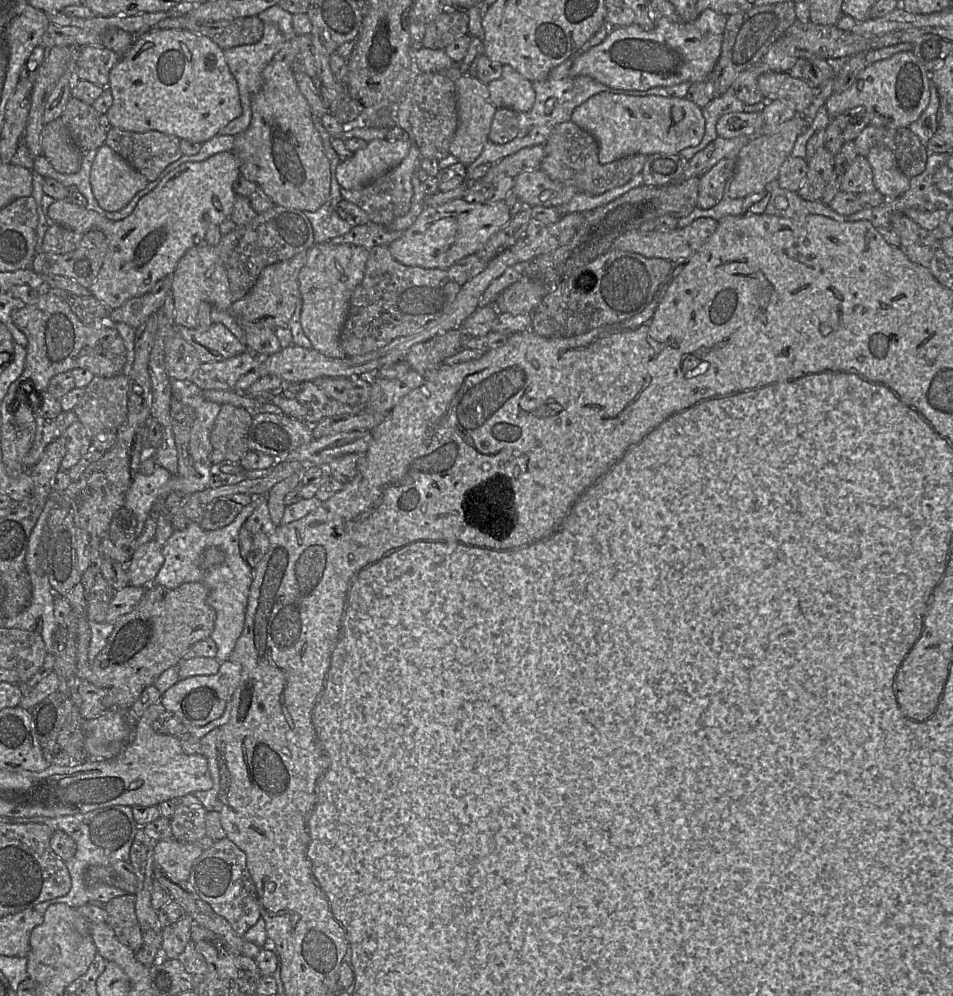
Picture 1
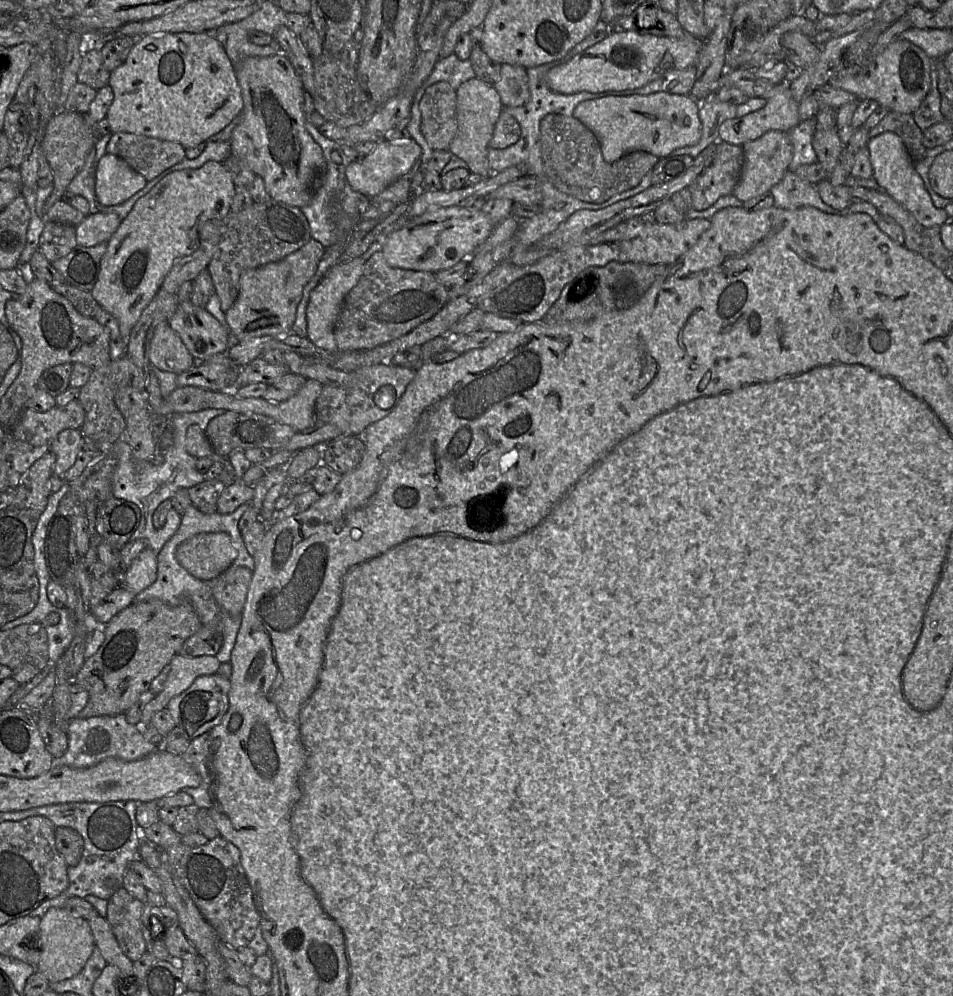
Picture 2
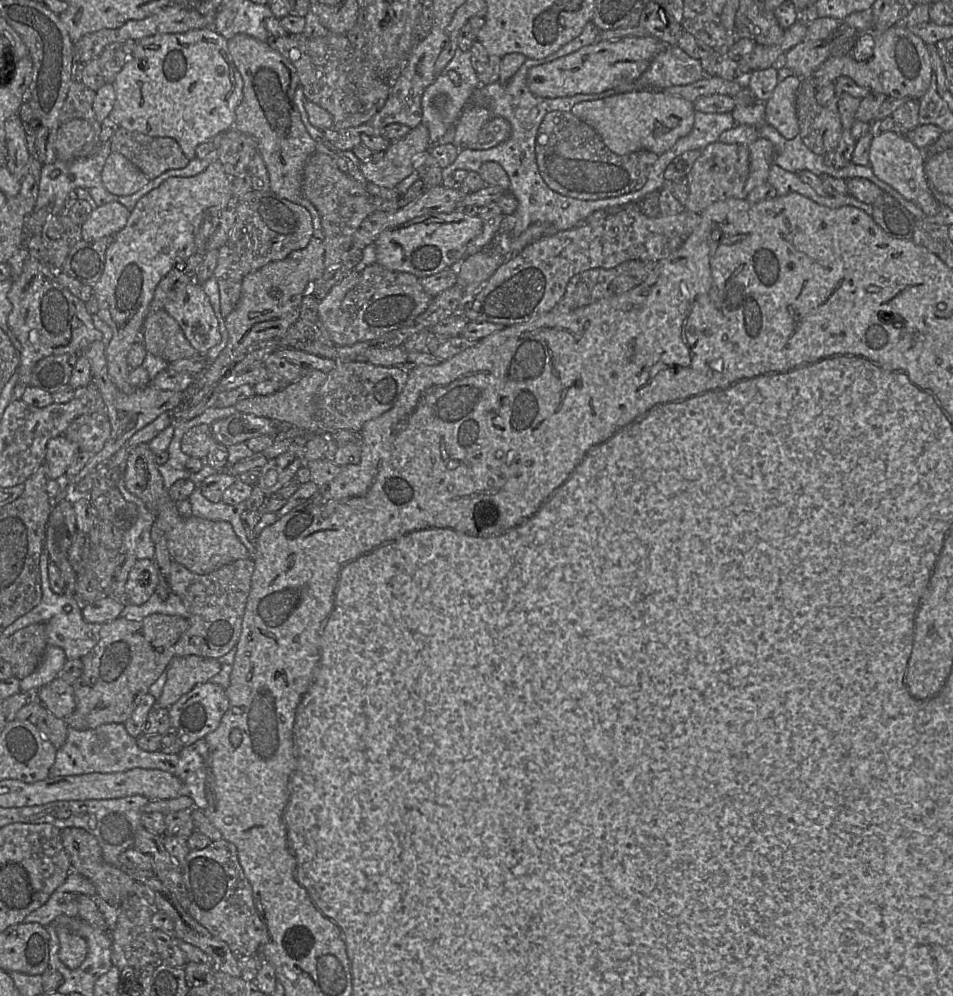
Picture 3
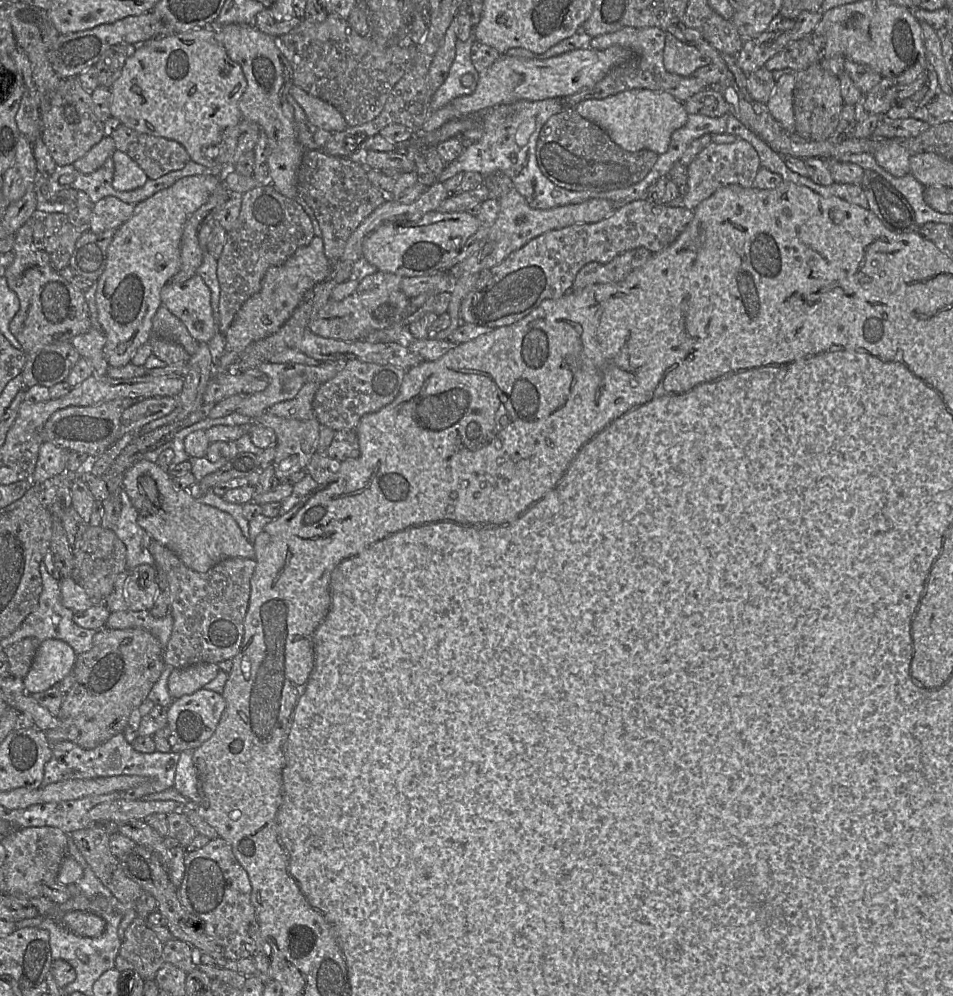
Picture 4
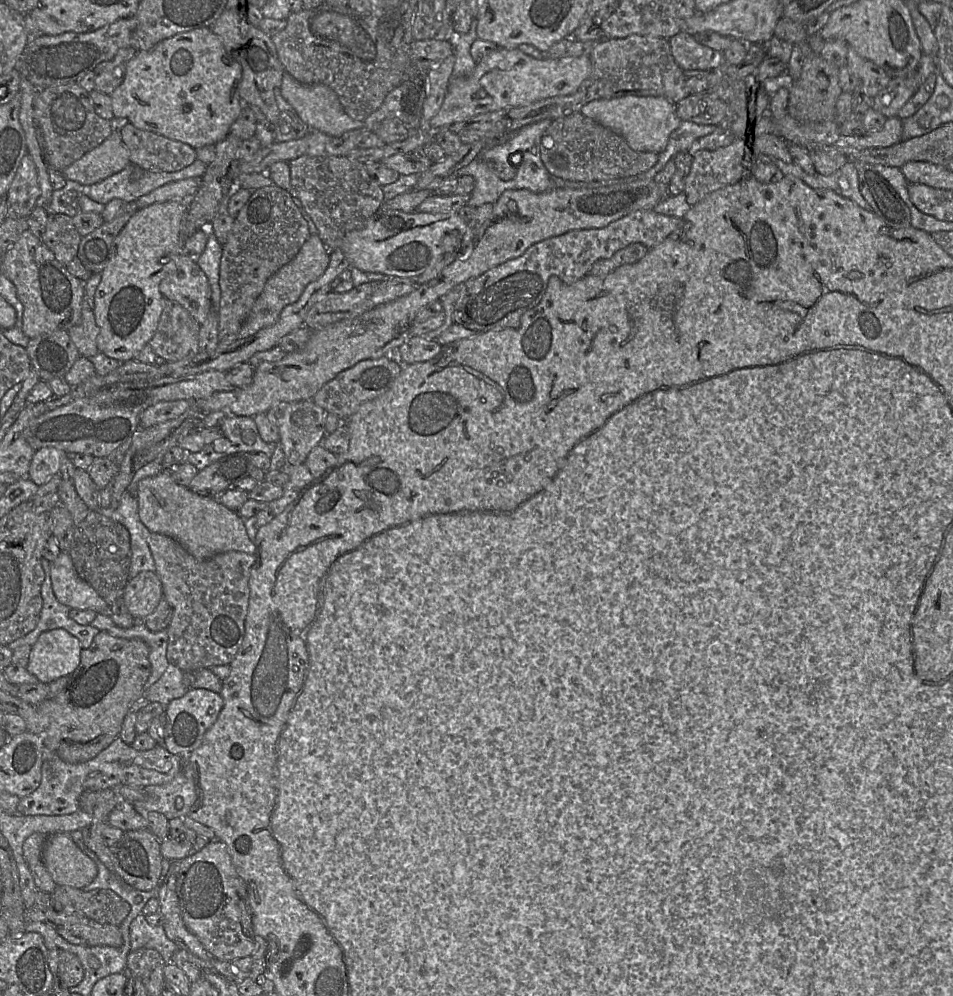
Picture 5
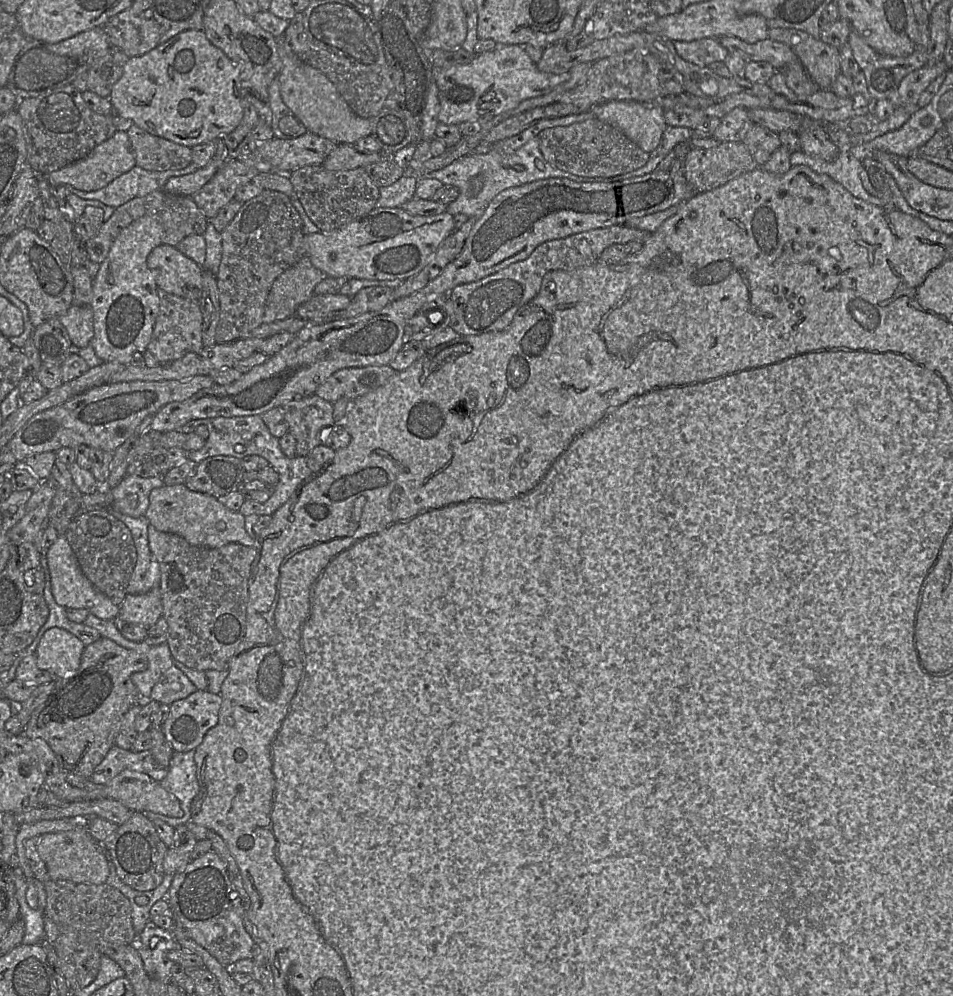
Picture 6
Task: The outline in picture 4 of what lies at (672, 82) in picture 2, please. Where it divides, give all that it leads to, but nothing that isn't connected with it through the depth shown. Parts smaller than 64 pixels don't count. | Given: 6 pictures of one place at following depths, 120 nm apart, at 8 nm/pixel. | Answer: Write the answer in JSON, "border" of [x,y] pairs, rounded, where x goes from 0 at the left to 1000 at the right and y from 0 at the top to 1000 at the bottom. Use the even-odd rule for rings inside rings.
{"border":[[[699,33],[696,63],[701,72],[724,77],[731,69],[747,62],[745,57],[735,52],[730,46],[719,44],[707,35]]]}

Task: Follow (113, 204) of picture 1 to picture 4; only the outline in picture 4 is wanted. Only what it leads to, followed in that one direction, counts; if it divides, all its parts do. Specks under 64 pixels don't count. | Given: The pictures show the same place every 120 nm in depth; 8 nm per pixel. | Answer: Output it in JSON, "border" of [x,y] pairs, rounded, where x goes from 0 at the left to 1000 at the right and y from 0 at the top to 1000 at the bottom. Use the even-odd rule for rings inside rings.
{"border":[[[121,151],[116,159],[120,163],[118,187],[121,191],[136,192],[153,184],[153,175],[134,156]]]}

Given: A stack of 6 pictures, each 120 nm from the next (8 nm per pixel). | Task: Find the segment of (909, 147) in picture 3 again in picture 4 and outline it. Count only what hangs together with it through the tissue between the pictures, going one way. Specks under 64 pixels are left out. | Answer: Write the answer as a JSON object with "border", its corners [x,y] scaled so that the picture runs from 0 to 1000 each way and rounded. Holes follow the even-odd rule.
{"border":[[[920,140],[915,154],[919,163],[938,178],[955,174],[956,155],[942,140]]]}

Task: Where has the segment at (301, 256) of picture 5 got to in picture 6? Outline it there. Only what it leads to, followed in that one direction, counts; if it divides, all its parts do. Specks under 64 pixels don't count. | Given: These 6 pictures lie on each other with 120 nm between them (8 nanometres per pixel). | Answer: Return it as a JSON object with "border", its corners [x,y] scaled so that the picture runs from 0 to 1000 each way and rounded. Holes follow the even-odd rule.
{"border":[[[319,256],[286,283],[279,301],[276,324],[298,321],[308,316],[312,309],[329,296],[331,287],[341,278]]]}

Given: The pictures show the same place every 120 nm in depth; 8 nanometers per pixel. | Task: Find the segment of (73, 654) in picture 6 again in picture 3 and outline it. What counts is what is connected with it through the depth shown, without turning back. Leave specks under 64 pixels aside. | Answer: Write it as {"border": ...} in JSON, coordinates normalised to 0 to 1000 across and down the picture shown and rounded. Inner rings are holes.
{"border":[[[50,648],[39,672],[27,681],[21,683],[24,695],[38,695],[61,680],[70,661],[65,651]]]}

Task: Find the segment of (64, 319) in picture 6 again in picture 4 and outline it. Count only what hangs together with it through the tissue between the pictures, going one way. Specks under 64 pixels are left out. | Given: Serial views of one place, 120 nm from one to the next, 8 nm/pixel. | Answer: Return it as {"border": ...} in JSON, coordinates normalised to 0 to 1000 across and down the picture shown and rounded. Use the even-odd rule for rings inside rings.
{"border":[[[95,328],[90,334],[79,337],[75,345],[85,359],[88,359],[97,367],[99,376],[112,378],[114,365],[109,357],[108,349],[111,337],[108,332]]]}

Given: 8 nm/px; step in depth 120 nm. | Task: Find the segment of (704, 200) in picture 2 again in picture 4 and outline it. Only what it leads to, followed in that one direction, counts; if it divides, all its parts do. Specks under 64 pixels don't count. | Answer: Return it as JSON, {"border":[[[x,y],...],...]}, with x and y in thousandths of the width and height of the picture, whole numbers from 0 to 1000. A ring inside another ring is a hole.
{"border":[[[778,139],[762,145],[750,145],[746,142],[721,167],[721,193],[716,198],[716,207],[727,212],[753,190],[764,186],[775,186],[781,189],[790,188],[797,168],[796,157],[786,143]]]}

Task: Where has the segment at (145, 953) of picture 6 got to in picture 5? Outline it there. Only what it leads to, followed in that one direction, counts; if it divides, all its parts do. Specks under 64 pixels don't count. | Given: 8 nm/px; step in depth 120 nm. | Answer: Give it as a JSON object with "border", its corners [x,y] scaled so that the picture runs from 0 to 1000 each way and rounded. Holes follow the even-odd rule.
{"border":[[[150,918],[145,919],[136,929],[136,954],[147,952],[165,954],[174,967],[179,967],[180,960],[189,953],[175,941],[171,931],[159,930]]]}

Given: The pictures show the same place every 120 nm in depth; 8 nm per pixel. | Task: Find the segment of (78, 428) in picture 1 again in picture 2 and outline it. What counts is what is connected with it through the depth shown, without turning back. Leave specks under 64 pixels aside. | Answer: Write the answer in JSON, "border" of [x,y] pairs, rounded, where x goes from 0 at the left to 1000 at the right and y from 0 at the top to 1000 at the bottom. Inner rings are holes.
{"border":[[[68,431],[61,435],[51,450],[51,453],[59,457],[56,476],[65,479],[91,448],[93,444],[84,431]]]}

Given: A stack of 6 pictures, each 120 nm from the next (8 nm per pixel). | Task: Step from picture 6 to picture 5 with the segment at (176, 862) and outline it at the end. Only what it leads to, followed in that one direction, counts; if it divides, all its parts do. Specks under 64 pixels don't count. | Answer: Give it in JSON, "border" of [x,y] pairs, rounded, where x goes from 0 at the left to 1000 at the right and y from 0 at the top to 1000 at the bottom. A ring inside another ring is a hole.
{"border":[[[190,820],[177,823],[178,841],[169,844],[169,856],[171,861],[186,864],[195,861],[201,856],[201,852],[208,837],[195,830]]]}

